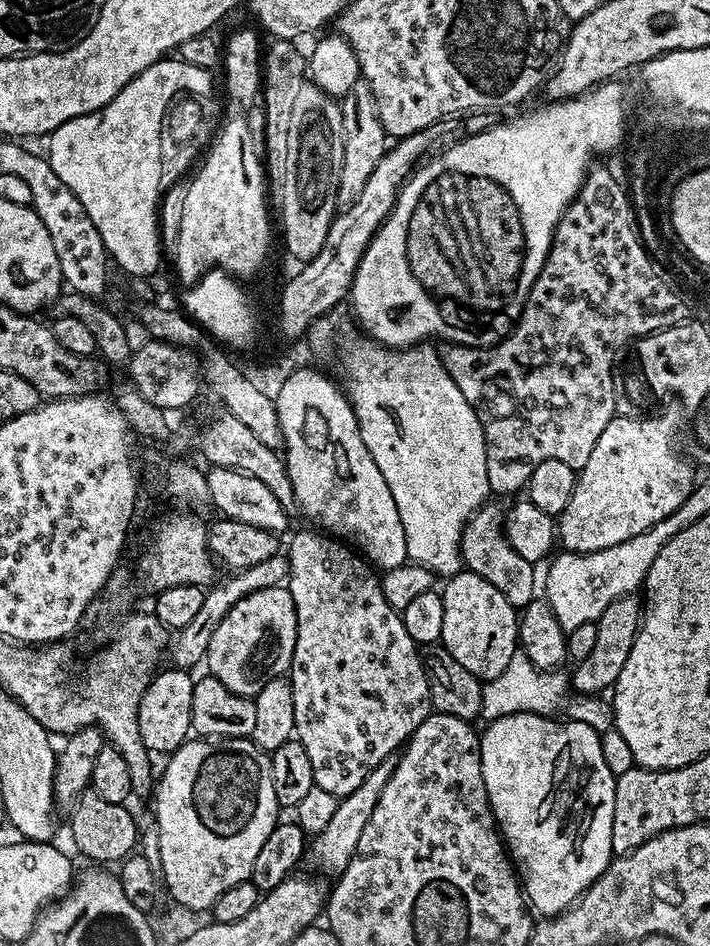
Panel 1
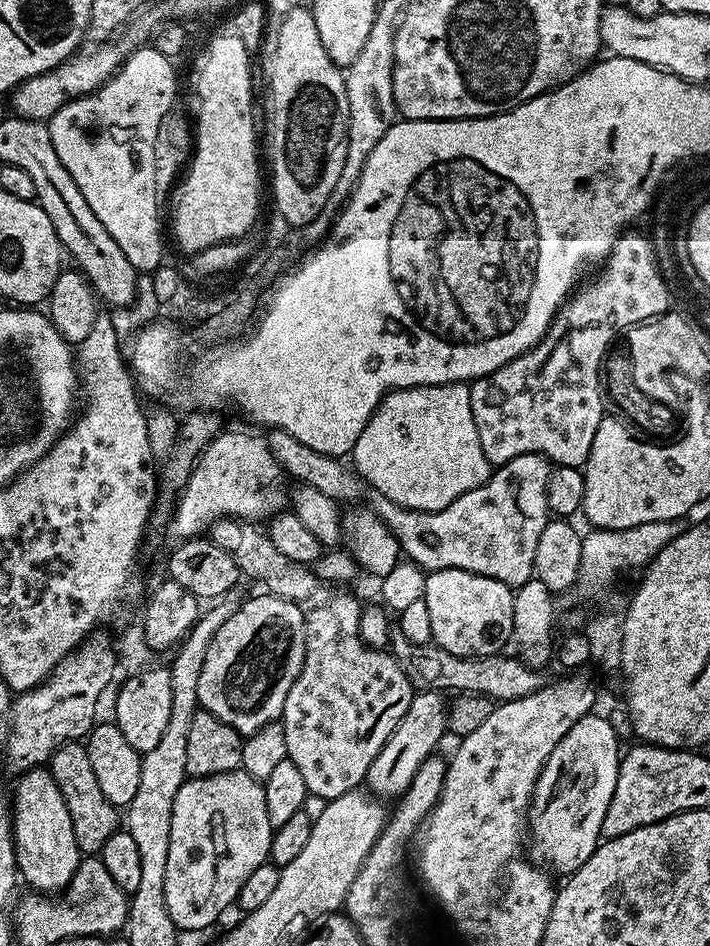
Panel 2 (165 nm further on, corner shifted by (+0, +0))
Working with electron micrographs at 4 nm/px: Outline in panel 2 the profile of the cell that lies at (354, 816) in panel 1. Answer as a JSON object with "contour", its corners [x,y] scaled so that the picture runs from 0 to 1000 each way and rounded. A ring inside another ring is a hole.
{"contour":[[[592,729],[582,735],[577,751],[572,751],[566,763],[561,763],[555,776],[549,776],[544,789],[532,793],[532,801],[521,805],[515,833],[523,840],[531,844],[568,841],[583,818],[589,818],[589,810],[594,810],[597,802],[618,792],[614,790],[620,781],[631,774],[632,741],[625,740],[624,735],[627,733],[620,729]]]}

